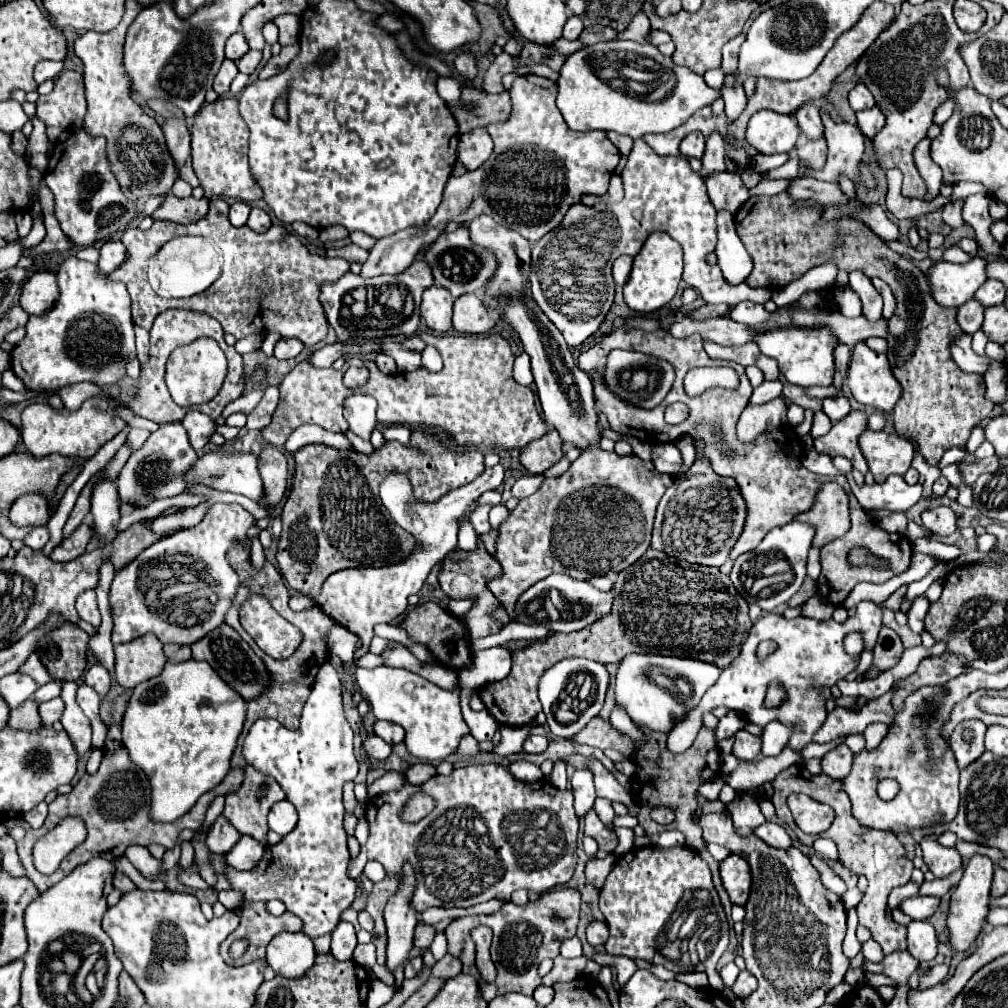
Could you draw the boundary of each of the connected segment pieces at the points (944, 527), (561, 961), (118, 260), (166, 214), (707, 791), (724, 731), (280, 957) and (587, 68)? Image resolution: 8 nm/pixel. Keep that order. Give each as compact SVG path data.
M940 505L940 507L934 507L934 509L928 509L922 513L922 523L926 529L930 529L932 533L936 535L942 535L942 537L948 537L952 535L958 525L956 525L956 513L946 507L946 505Z
M558 955L554 959L554 967L552 971L542 979L544 985L554 985L554 981L572 981L574 977L578 977L584 967L586 967L588 959L582 955L578 959L564 959L562 955Z
M106 241L100 247L100 261L98 261L98 269L102 273L112 273L118 265L122 265L122 261L126 259L126 247L120 241Z
M168 195L166 201L152 213L152 219L158 221L174 221L174 223L196 223L200 221L204 215L208 213L208 199L194 199L190 197L176 197L176 195Z
M708 781L708 783L702 783L702 785L700 785L698 793L700 793L702 797L706 797L706 799L716 799L718 793L720 793L720 789L722 789L722 783Z
M730 711L726 717L720 719L720 723L718 723L716 731L714 731L714 737L716 737L716 741L728 739L728 737L732 737L736 731L740 731L744 725L746 725L746 721L744 721L738 713Z
M278 933L266 951L266 959L276 975L298 979L314 965L314 943L304 933Z
M596 43L590 47L582 47L576 53L568 55L562 69L560 77L556 81L558 85L558 109L564 115L564 121L568 123L570 129L574 131L592 131L592 129L604 129L604 131L616 131L630 135L632 139L638 139L646 133L668 133L682 123L686 123L698 109L712 105L720 95L720 89L708 87L704 77L690 73L686 67L670 67L676 77L674 91L656 103L650 103L640 97L630 97L626 91L616 91L608 83L604 83L598 77L598 67L596 59L602 59L606 55L606 45Z

